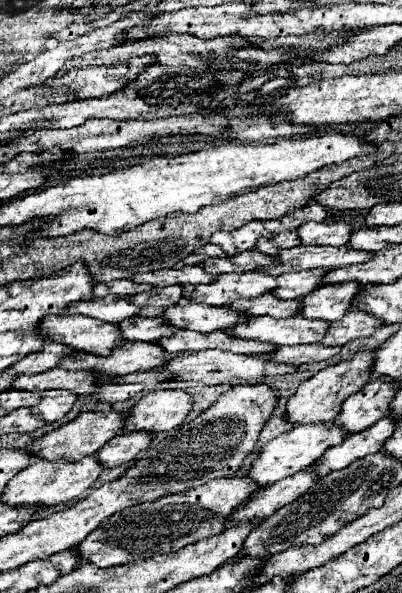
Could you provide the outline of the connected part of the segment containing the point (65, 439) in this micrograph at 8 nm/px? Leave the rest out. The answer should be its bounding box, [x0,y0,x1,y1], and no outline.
[27,412,125,462]

